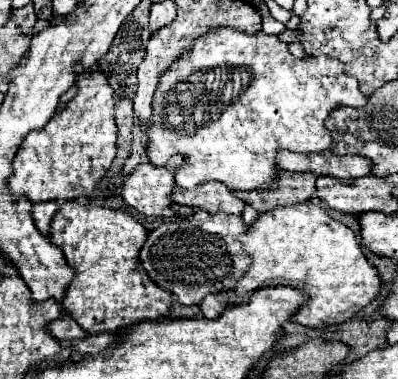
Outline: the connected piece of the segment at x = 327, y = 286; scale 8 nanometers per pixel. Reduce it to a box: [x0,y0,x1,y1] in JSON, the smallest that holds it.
[234,202,382,328]

